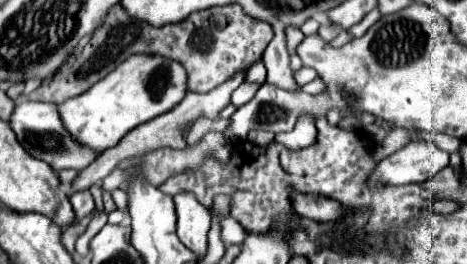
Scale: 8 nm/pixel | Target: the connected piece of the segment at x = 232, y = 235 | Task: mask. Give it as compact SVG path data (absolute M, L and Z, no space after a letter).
M233 217L229 219L223 219L223 231L221 231L221 239L225 245L231 245L231 243L237 243L241 245L247 237L247 231L241 227L241 223L237 223Z

